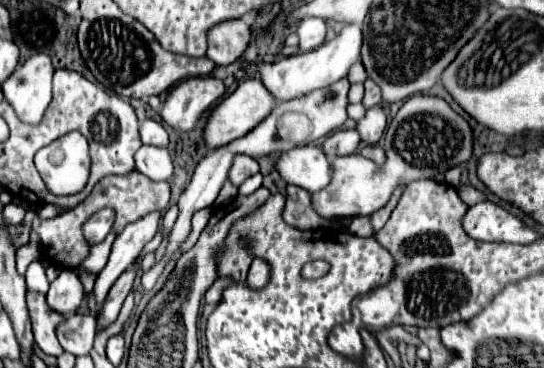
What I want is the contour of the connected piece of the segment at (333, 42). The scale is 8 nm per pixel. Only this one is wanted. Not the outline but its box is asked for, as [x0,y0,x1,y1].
[257,24,363,102]

